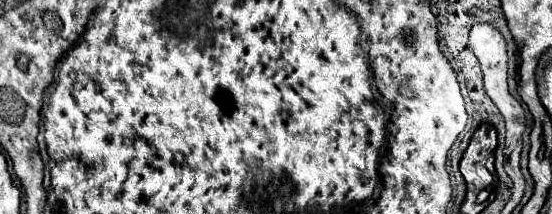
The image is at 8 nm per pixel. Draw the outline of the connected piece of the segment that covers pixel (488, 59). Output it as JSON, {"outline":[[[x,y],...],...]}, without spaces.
{"outline":[[[480,23],[480,25],[474,25],[470,29],[470,49],[474,51],[474,55],[480,61],[480,67],[482,67],[482,73],[484,73],[484,89],[486,89],[488,97],[494,101],[494,105],[500,109],[500,113],[504,115],[504,121],[506,121],[506,149],[504,149],[504,153],[506,153],[506,173],[514,181],[514,187],[524,187],[524,177],[522,177],[518,161],[520,161],[522,133],[524,133],[526,123],[524,123],[524,109],[510,95],[508,83],[506,83],[506,63],[508,63],[506,41],[504,41],[504,37],[502,37],[502,33],[498,29],[494,29],[488,23]]]}

